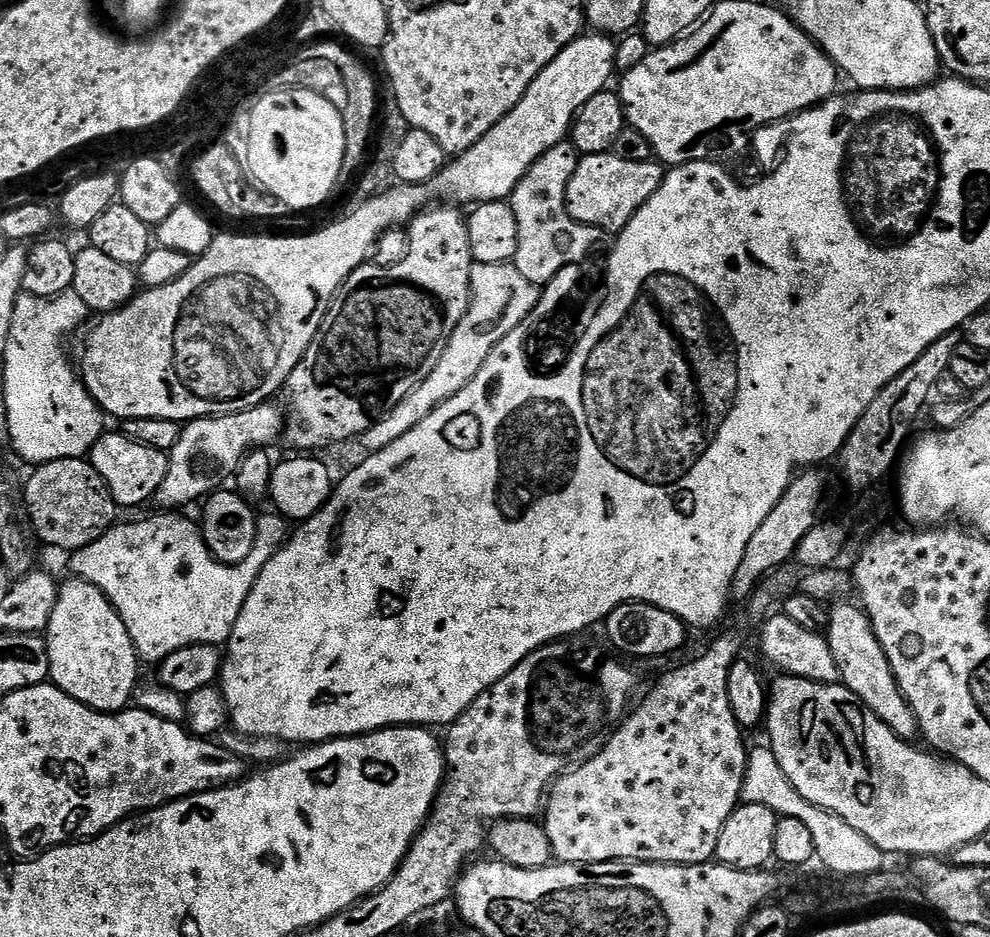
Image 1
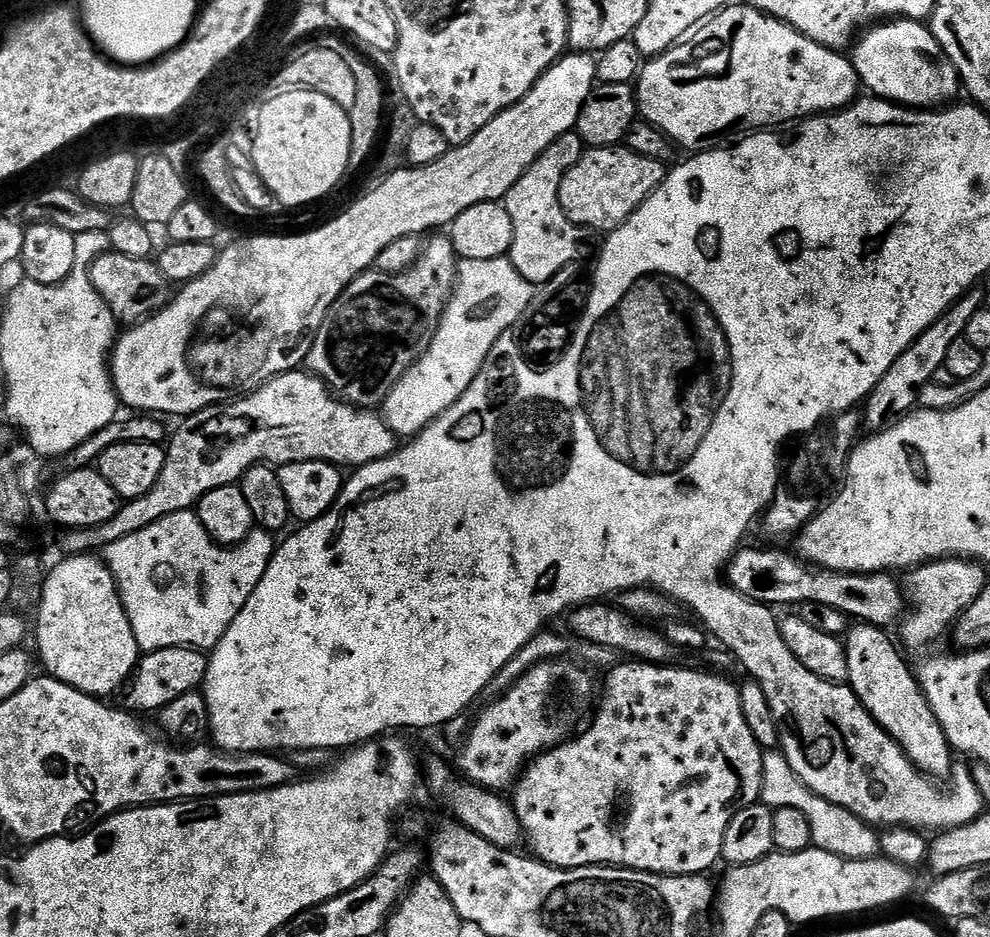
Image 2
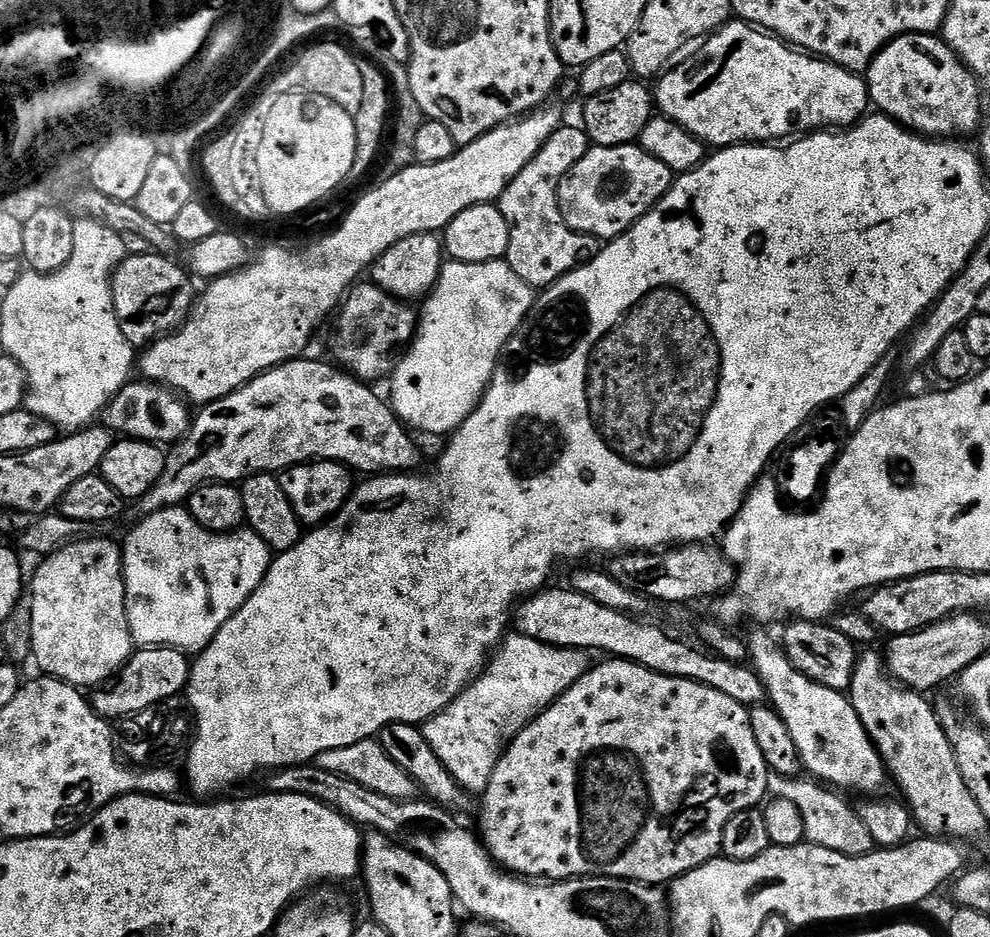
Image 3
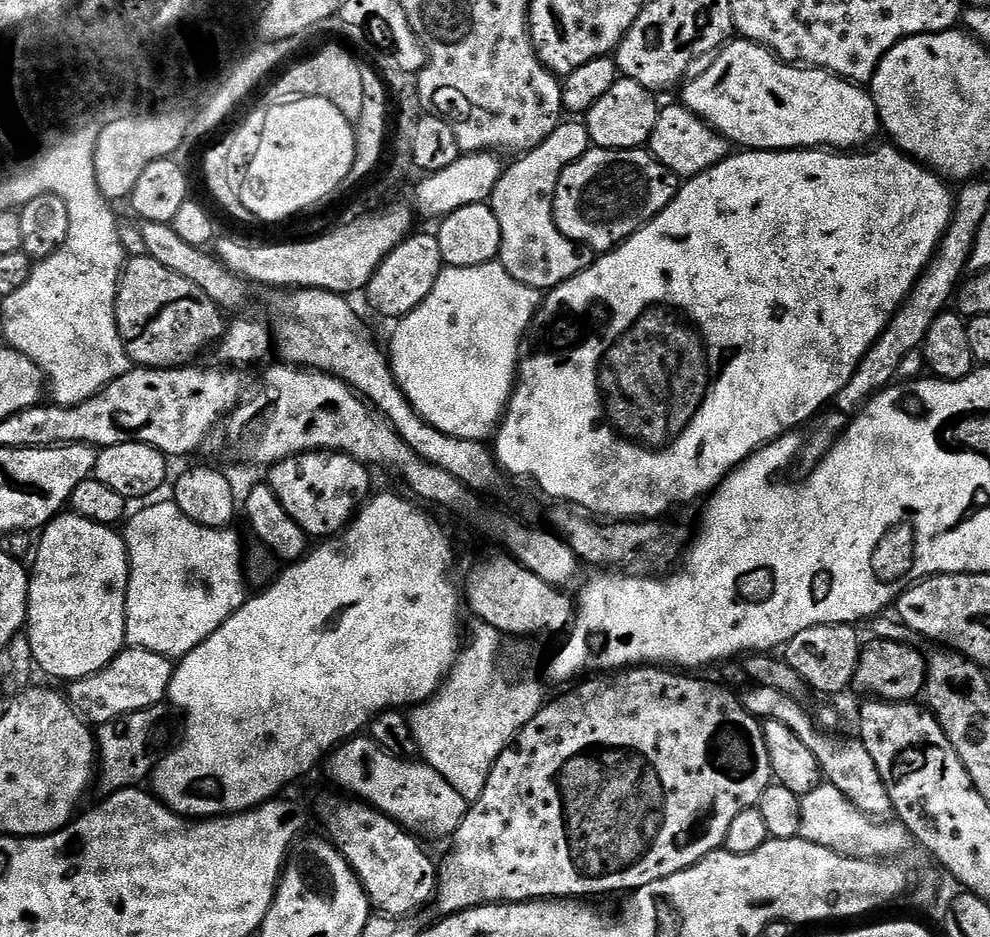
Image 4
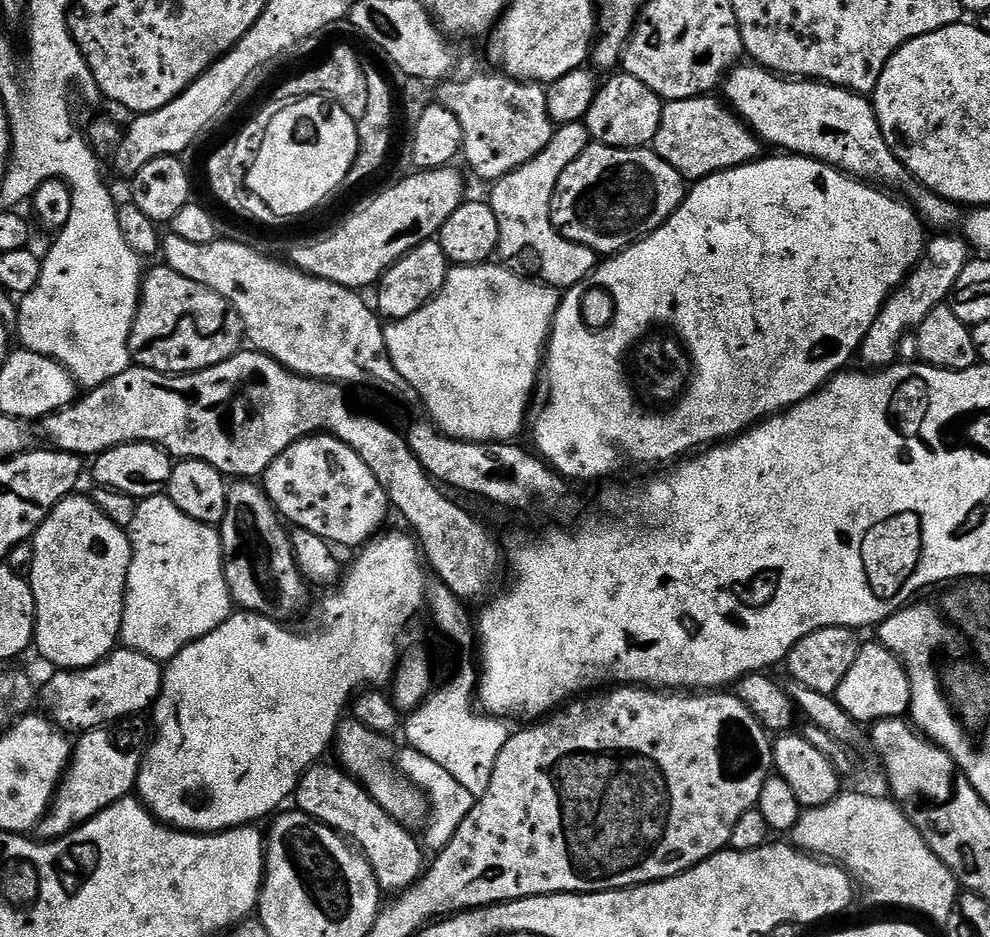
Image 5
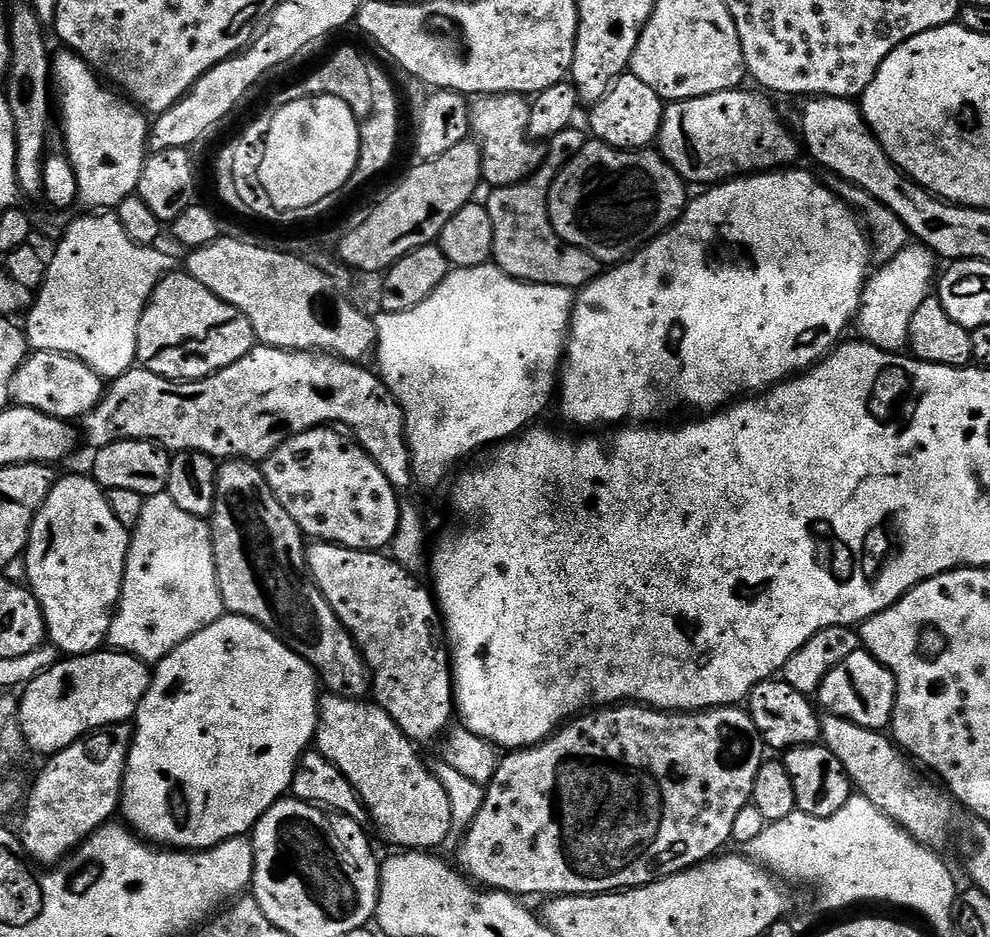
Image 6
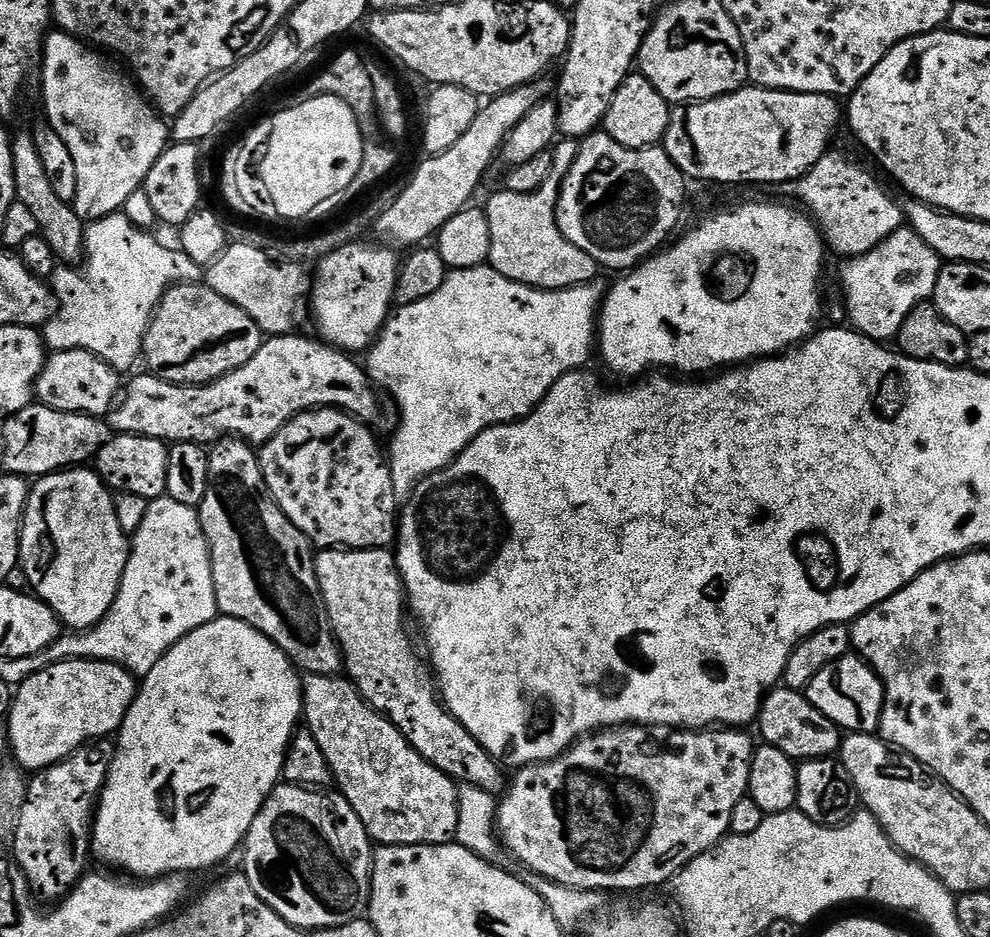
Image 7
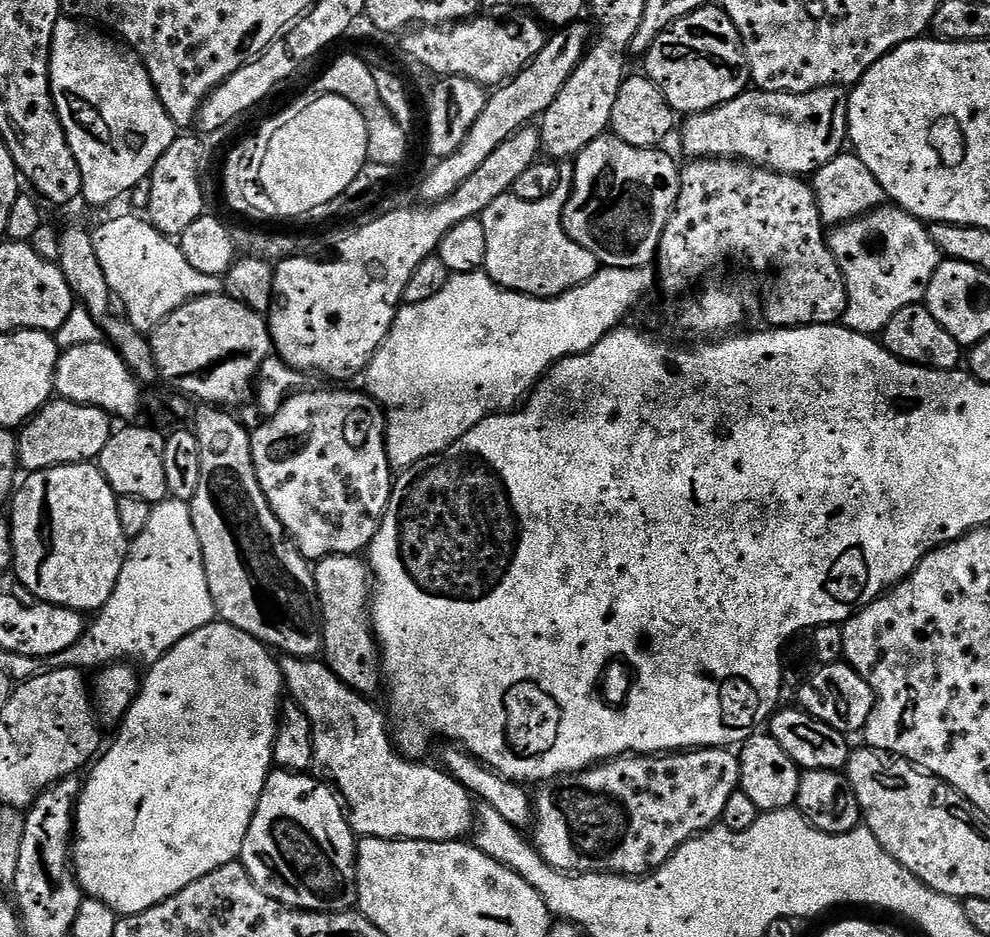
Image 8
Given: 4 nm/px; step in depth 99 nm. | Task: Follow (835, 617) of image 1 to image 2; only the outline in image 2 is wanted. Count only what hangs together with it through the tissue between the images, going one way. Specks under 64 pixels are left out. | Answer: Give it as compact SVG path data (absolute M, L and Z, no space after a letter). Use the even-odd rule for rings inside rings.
M857 623L849 627L844 640L847 683L866 711L876 719L878 726L894 738L917 770L929 778L947 777L954 767L954 749L948 744L938 718L934 718L934 710L930 710L915 671L910 664L908 668L904 661L905 653L888 635L885 629L875 628L872 624Z

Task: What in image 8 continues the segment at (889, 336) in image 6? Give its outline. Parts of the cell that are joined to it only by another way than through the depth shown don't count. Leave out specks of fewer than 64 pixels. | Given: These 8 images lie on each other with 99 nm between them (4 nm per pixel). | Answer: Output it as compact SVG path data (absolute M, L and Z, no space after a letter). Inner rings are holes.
M881 206L839 225L828 237L847 284L848 304L842 323L864 335L879 335L898 310L921 303L927 297L937 266L944 260L929 227L895 206Z

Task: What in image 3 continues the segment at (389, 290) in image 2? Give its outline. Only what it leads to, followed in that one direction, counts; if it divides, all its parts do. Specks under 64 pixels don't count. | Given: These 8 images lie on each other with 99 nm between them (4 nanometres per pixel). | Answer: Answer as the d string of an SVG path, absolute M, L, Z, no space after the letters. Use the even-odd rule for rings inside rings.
M360 282L343 297L335 320L331 359L347 375L354 376L357 380L373 382L372 380L380 380L383 376L384 379L391 377L398 357L407 349L414 335L418 312L411 303L396 300L375 284Z

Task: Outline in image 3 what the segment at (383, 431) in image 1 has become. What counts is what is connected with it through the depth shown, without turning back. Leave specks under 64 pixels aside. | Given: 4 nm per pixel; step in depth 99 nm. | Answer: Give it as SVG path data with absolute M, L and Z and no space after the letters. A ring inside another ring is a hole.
M507 259L481 264L467 264L457 260L445 263L438 282L423 301L424 309L419 309L414 335L390 377L393 412L412 430L421 428L441 438L455 432L480 404L494 370L501 363L502 353L508 347L508 339L527 318L533 299L533 288L522 282L518 274L514 274Z

